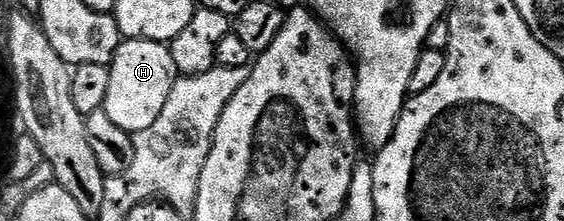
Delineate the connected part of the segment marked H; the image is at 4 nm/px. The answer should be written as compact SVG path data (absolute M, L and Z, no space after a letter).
M124 39L115 51L109 67L109 94L103 103L109 119L121 126L121 130L132 134L149 130L149 126L153 126L153 122L161 118L161 110L165 110L169 90L173 90L177 79L170 47L152 40Z

